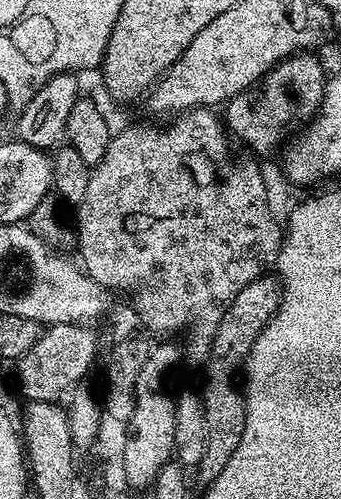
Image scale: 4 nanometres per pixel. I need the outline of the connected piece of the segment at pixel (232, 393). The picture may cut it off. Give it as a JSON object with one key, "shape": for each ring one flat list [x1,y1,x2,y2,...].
{"shape":[[263,275,256,278,244,291,232,299,232,303,224,311,220,323,216,327,216,335,210,344,210,353,204,362,206,378,202,381,200,396,202,405,206,408,206,426,208,439,206,440,206,454,196,467,196,473,203,477,203,482,209,483,228,463,240,435,244,435,246,422,246,402,243,390,234,382,234,376,239,376,246,356,250,353,252,343,260,335,263,327,270,322,278,305,282,301,282,286,274,275]]}

